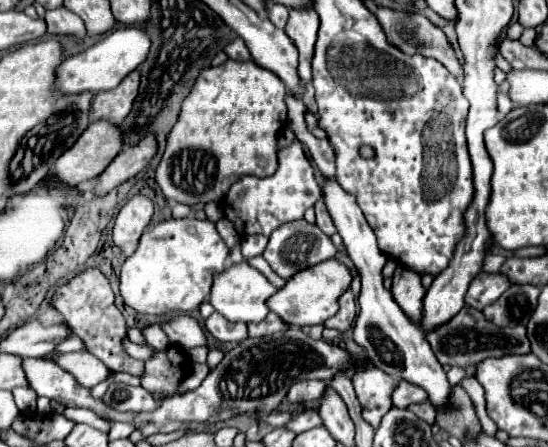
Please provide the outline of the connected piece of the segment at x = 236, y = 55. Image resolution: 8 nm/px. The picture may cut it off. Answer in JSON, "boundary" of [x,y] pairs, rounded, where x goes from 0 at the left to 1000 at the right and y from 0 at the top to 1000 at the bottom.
{"boundary":[[[427,87],[427,92],[420,92],[412,105],[409,105],[409,119],[420,128],[420,132],[434,132],[434,136],[449,136],[449,132],[456,132],[456,114],[453,114],[453,105],[445,101],[445,92],[442,87]]]}

